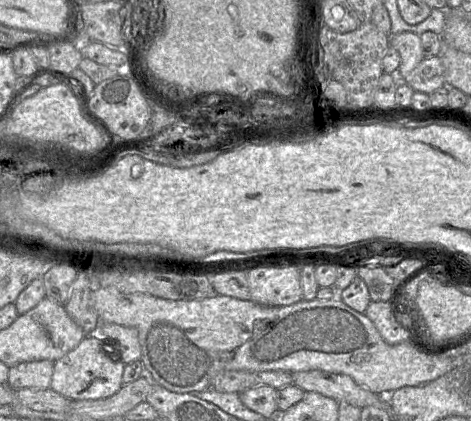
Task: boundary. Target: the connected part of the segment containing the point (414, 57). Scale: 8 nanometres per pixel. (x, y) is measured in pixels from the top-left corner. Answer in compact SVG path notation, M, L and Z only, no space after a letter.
M403 32L390 37L390 46L400 55L400 66L396 77L404 80L424 59L421 38L412 32Z

